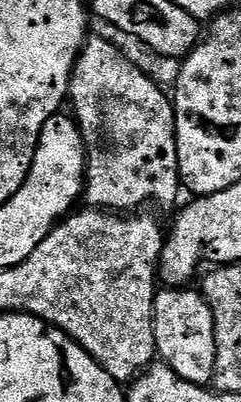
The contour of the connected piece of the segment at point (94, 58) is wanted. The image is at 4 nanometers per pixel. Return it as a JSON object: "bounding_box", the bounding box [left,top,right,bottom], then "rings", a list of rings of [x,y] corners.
{"bounding_box":[69,36,181,212],"rings":[[[95,36],[84,42],[71,77],[69,106],[72,106],[73,117],[83,133],[83,141],[87,143],[85,202],[88,207],[108,212],[135,212],[146,202],[171,206],[178,200],[181,183],[175,139],[175,103],[168,95],[166,98],[162,88],[149,75],[143,74],[141,67],[134,66],[113,43]]]}

